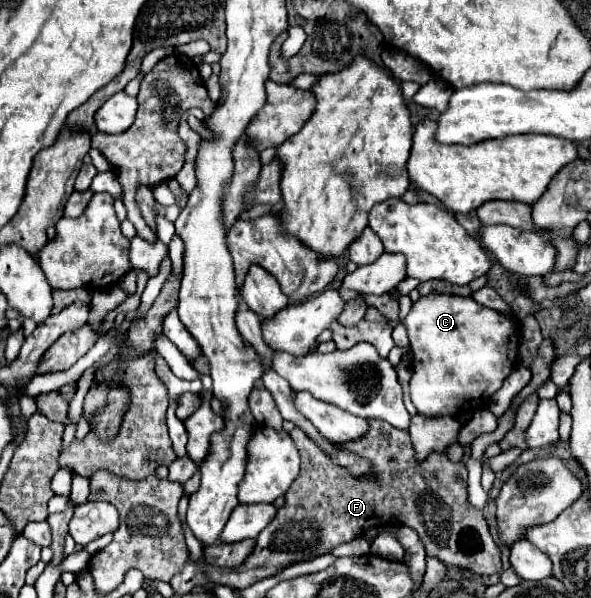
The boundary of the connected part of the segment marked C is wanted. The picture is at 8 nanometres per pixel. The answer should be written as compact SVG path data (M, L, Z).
M427 294L421 296L409 316L403 320L411 340L413 376L409 380L409 394L413 406L425 416L457 416L461 410L473 410L491 400L503 380L511 374L519 354L519 322L515 314L503 314L477 304L473 298L455 294Z

